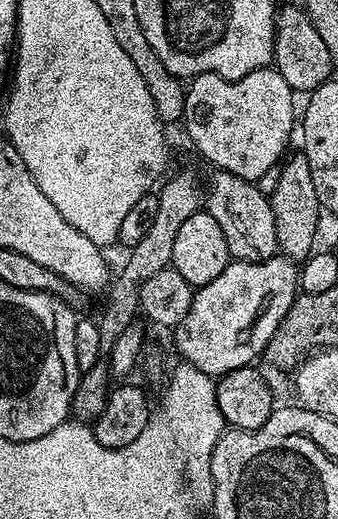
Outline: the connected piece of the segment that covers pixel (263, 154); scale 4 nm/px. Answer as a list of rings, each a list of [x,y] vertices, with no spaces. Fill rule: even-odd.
[[[274,67],[255,69],[238,81],[227,82],[223,87],[217,91],[212,105],[216,109],[221,107],[224,116],[210,120],[185,120],[183,125],[193,147],[210,164],[217,165],[217,170],[256,183],[260,176],[285,156],[284,148],[292,133],[294,90]]]

